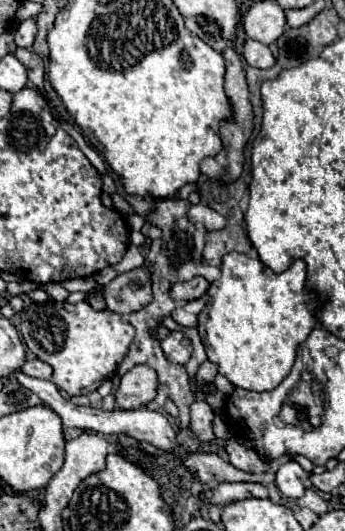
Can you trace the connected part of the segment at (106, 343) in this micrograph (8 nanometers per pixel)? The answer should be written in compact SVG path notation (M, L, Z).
M67 301L31 303L19 315L25 345L41 361L53 367L51 381L69 395L87 395L95 391L107 377L111 377L127 355L129 345L135 337L133 325L125 323L121 315L113 311L95 311L85 301L77 305L71 305Z

